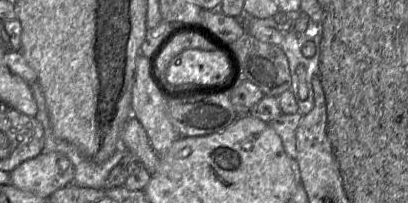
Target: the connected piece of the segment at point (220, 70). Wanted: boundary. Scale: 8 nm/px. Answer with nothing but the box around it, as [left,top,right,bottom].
[165,49,231,85]

